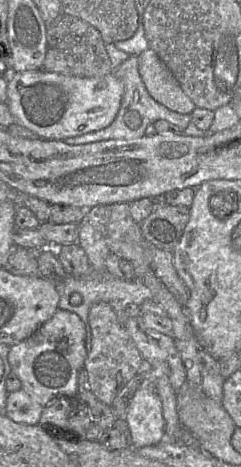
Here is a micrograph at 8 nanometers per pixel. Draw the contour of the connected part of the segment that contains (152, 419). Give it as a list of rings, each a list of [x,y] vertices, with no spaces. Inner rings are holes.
[[[150,381],[136,391],[124,420],[130,446],[136,449],[165,439],[162,401]]]

